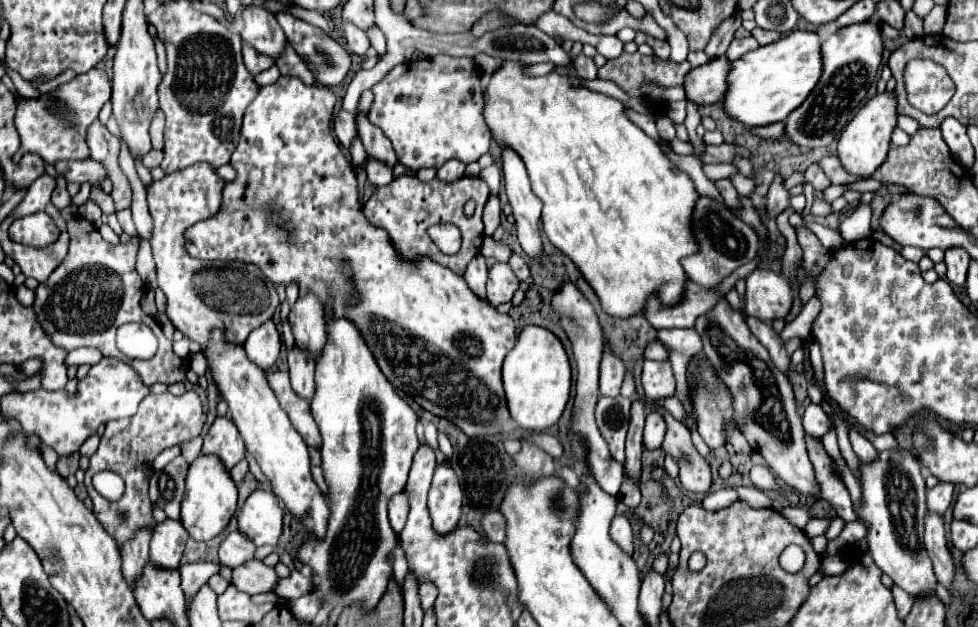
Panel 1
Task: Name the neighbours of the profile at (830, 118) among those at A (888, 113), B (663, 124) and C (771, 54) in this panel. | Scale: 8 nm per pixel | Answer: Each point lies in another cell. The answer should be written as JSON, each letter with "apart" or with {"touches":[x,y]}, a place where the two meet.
{"A":{"touches":[847,123]},"B":"apart","C":{"touches":[813,88]}}

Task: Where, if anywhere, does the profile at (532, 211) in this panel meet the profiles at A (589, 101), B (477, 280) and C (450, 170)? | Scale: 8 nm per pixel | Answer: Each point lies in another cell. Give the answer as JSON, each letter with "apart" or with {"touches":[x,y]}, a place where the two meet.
{"A":{"touches":[529,181]},"B":"apart","C":"apart"}

